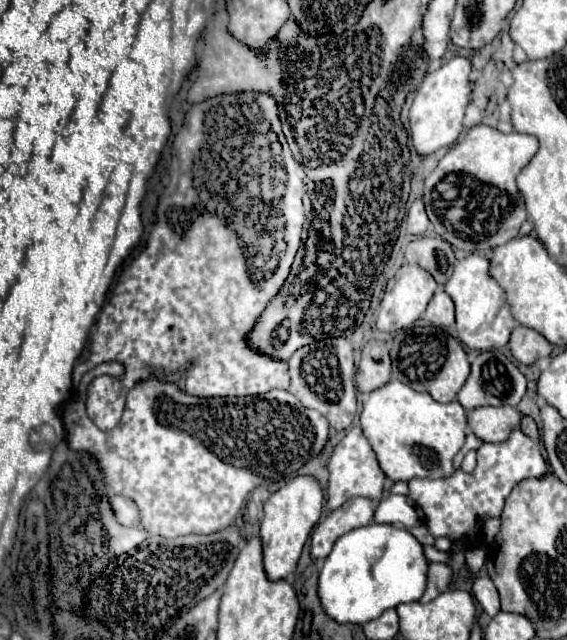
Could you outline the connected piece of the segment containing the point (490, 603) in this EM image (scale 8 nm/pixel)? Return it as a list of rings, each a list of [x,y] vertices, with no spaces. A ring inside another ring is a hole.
[[[478,576],[474,578],[472,584],[472,594],[476,596],[476,600],[480,602],[480,606],[484,608],[484,612],[488,616],[496,616],[500,610],[500,600],[498,600],[498,590],[494,586],[494,582],[488,576]]]

